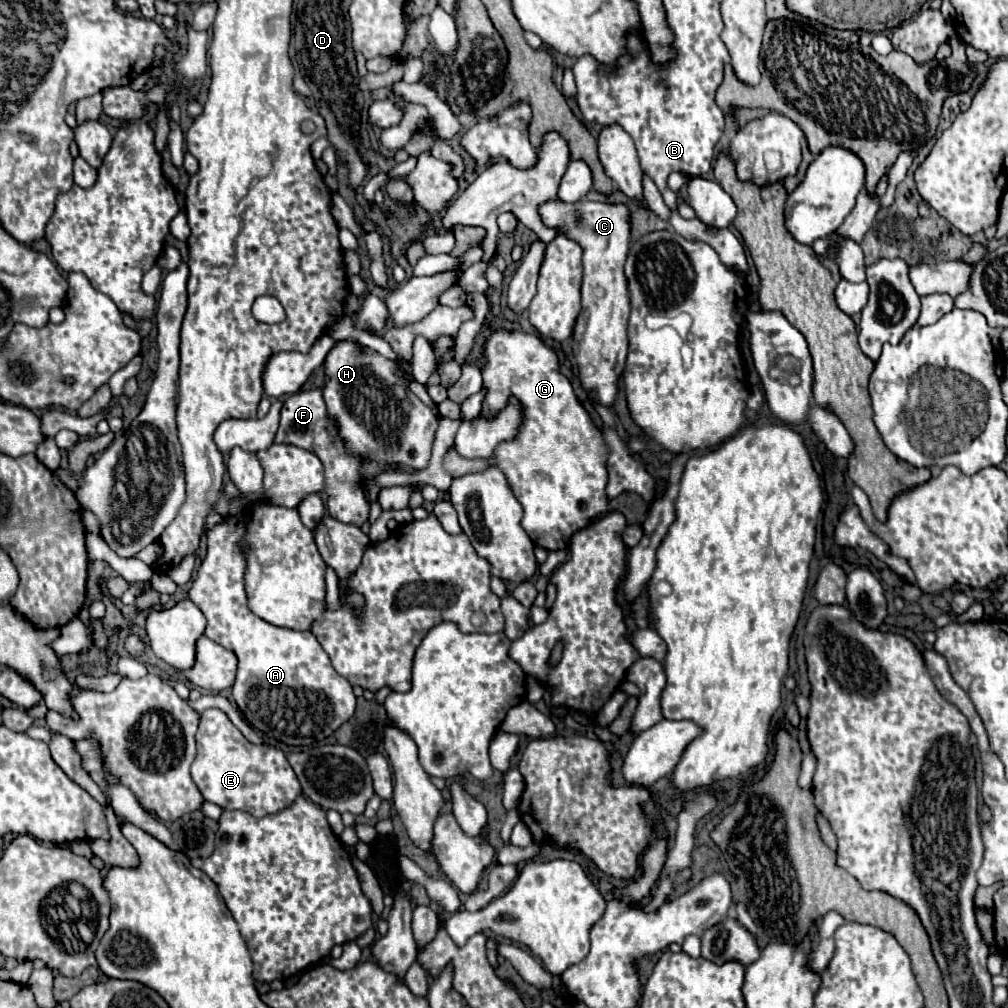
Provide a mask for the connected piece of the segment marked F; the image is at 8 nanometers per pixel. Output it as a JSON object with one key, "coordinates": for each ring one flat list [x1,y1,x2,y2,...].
{"coordinates":[[320,390,296,392,296,394,292,394,292,396,288,396,284,400,282,410,280,410,278,438,274,438,274,442,276,440,280,444,294,444,298,448,310,450,310,452,314,452,320,458,320,462,326,468,324,470,326,472,324,492,328,496,326,508,328,508,330,516,334,516,336,520,342,520,344,524,354,524,354,526,362,526,368,520,370,506,368,506,368,502,364,498,362,478,358,474,358,470,360,470,360,458,346,454,342,438,338,436,334,424,326,416,326,404,322,400]]}

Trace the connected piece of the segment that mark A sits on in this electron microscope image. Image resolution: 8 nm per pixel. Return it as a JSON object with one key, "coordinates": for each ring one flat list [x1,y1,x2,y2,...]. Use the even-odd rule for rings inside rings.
{"coordinates":[[244,514,224,518,224,522,206,530,206,538,208,538,206,556,198,566,198,574,192,580,188,598,204,612,208,620,204,634,210,640,232,650,238,658,238,672,236,672,236,682,232,686,232,696,238,708,242,710,246,722,256,730,264,732,268,738,278,740,282,744,310,746,328,738,338,726,342,726,354,714,356,696,352,692,352,684,332,668,328,654,324,652,324,648,310,630,296,632,290,628,280,628,268,624,266,620,250,612,248,594,244,588,244,574,248,564,246,554,250,552,250,546,246,542,246,530,248,530,248,522]]}

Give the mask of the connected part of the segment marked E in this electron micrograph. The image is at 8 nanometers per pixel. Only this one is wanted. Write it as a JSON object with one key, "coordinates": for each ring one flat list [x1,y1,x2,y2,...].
{"coordinates":[[216,708,200,714,196,732,196,760,192,764,192,778,204,800,218,804,224,810,242,810,256,818,282,812,302,796,302,786,286,758,286,754,272,744,252,744]]}

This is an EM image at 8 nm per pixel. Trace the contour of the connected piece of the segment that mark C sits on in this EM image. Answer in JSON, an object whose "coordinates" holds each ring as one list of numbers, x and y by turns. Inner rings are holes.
{"coordinates":[[550,202,542,204,542,222,560,228,566,236,578,242,584,250,584,278,582,278,582,312,574,326,574,356,580,370,582,386,594,392,596,400,610,406,616,396,618,378,624,372,628,356,628,316,630,290,624,274,624,264,630,246,632,214,622,202,588,202,576,204]]}

